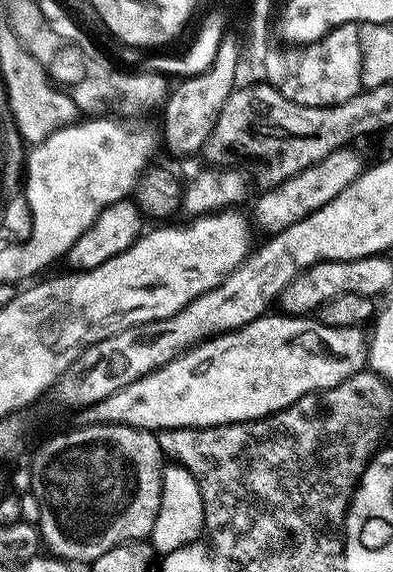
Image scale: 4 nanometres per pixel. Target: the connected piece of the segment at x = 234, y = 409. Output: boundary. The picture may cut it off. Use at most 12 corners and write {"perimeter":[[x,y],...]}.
{"perimeter":[[264,315],[74,414],[256,421],[369,365],[359,327]]}

